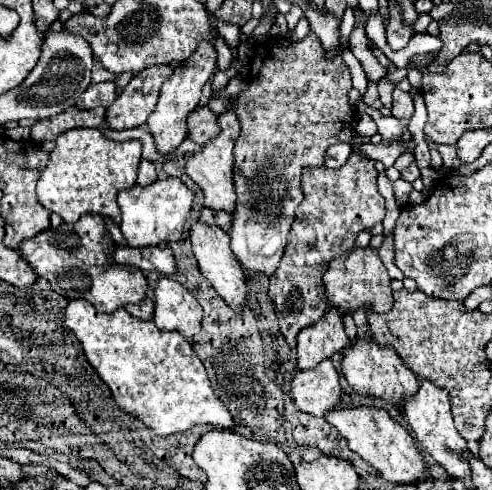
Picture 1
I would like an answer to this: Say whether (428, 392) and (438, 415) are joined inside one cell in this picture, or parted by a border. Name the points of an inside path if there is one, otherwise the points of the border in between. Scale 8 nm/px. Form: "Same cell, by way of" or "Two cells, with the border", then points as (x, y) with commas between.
Same cell, by way of (429, 405)

